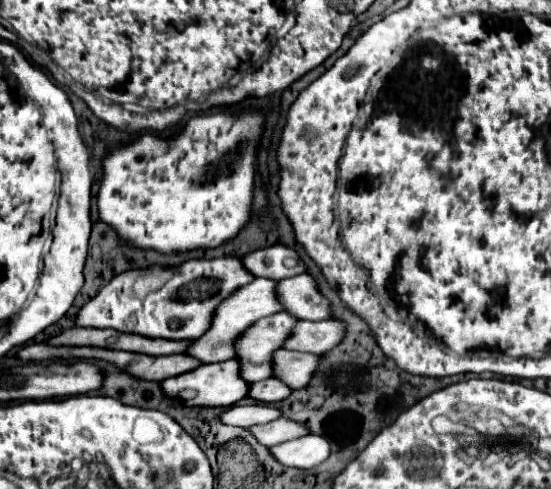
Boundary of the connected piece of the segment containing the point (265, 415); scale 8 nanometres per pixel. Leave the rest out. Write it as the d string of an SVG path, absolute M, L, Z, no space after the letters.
M250 405L250 407L232 407L224 413L222 421L228 425L236 425L236 427L252 427L256 423L268 423L280 417L280 409L270 407L270 405Z

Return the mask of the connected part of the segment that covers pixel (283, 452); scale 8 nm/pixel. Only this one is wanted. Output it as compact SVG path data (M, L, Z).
M308 435L296 441L286 441L284 445L270 447L270 451L274 453L274 457L278 457L282 465L298 467L298 469L316 467L330 457L328 441L318 435Z

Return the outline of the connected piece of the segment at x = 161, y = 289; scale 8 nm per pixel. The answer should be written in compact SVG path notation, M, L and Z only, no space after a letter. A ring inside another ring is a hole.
M236 257L190 259L178 267L148 267L116 275L78 313L80 327L110 327L162 339L202 337L214 319L216 307L234 291L254 281L254 275Z

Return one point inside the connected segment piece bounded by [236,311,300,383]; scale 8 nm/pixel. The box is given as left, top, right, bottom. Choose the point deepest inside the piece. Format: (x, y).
(255, 350)

